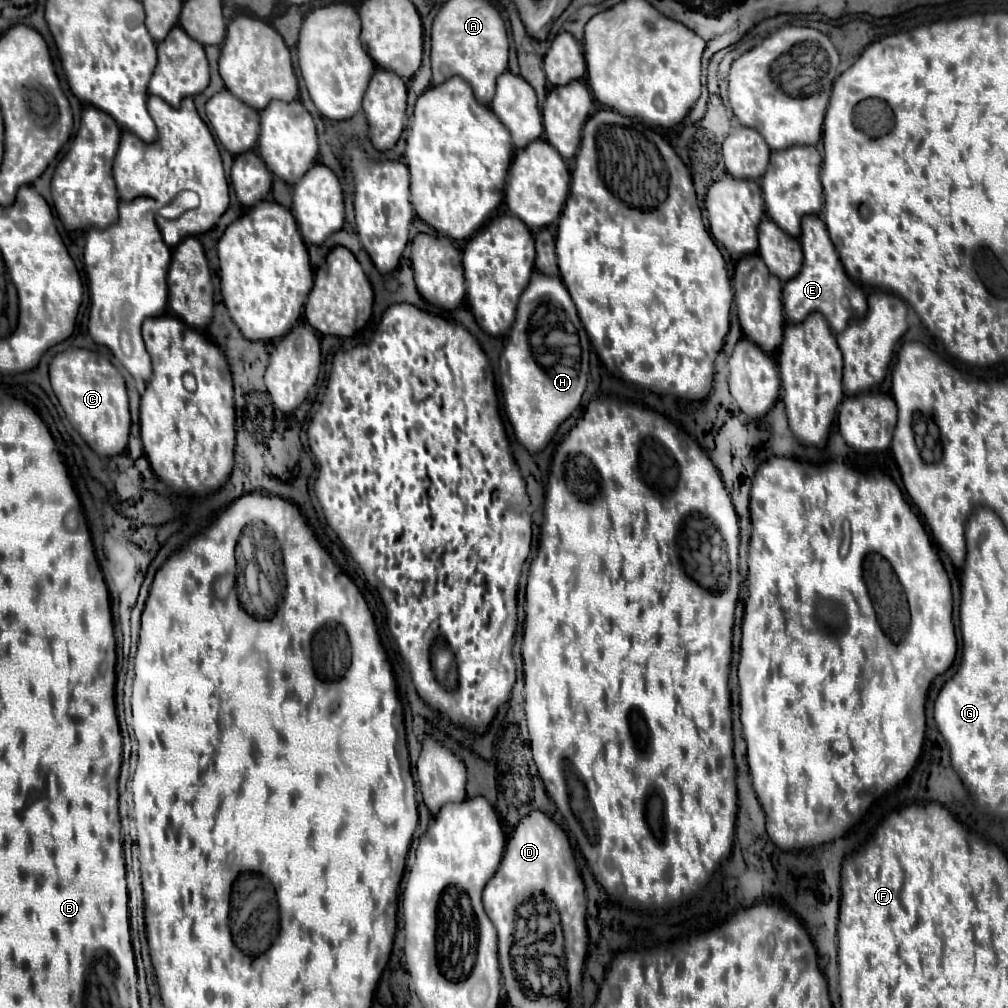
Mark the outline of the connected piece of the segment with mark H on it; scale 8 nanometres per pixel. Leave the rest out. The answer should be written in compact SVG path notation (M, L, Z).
M535 272L519 300L517 320L499 360L505 412L515 438L529 452L543 450L561 422L579 408L589 376L589 346L589 336L561 278Z

